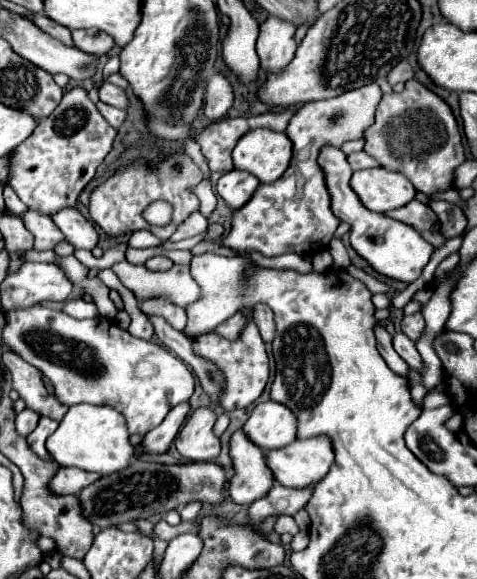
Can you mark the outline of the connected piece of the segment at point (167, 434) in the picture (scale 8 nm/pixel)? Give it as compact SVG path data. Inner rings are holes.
M179 403L177 407L173 407L169 415L163 419L163 423L145 435L141 449L147 453L165 453L171 441L177 437L181 425L185 423L189 411L191 411L189 403Z

